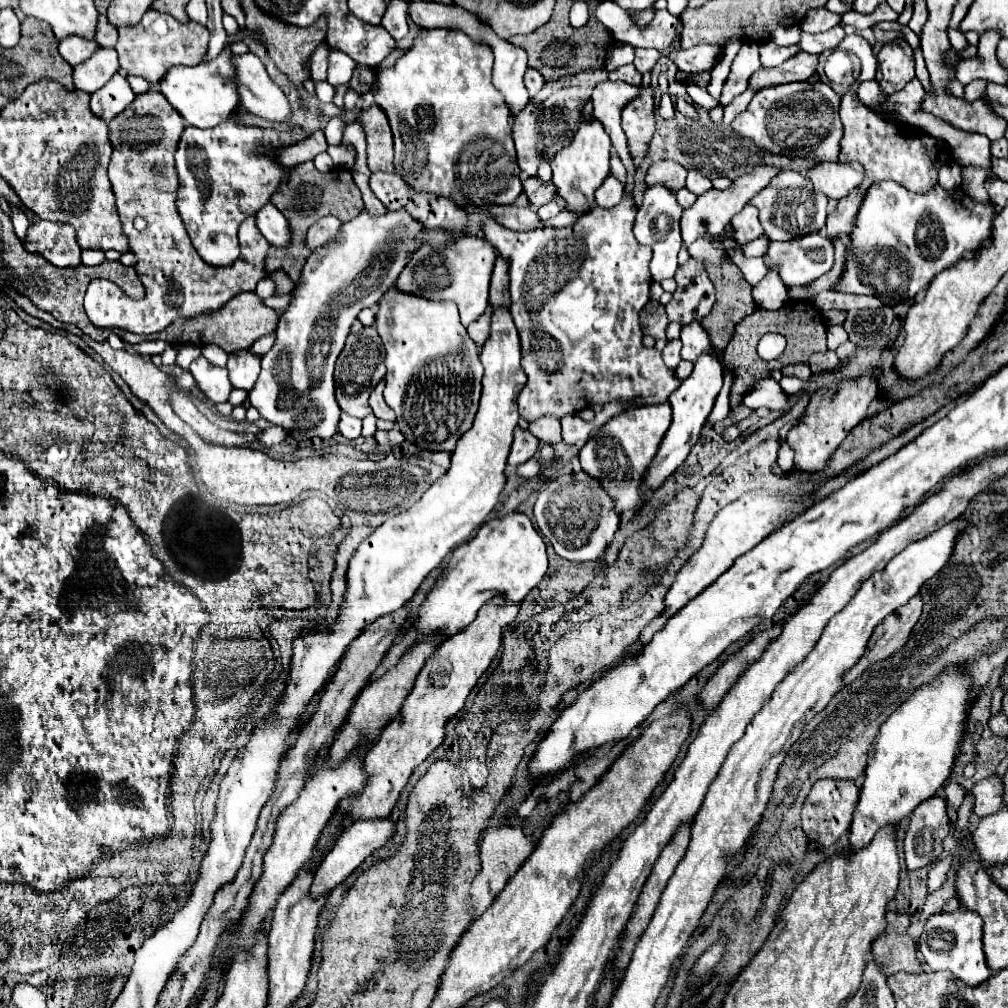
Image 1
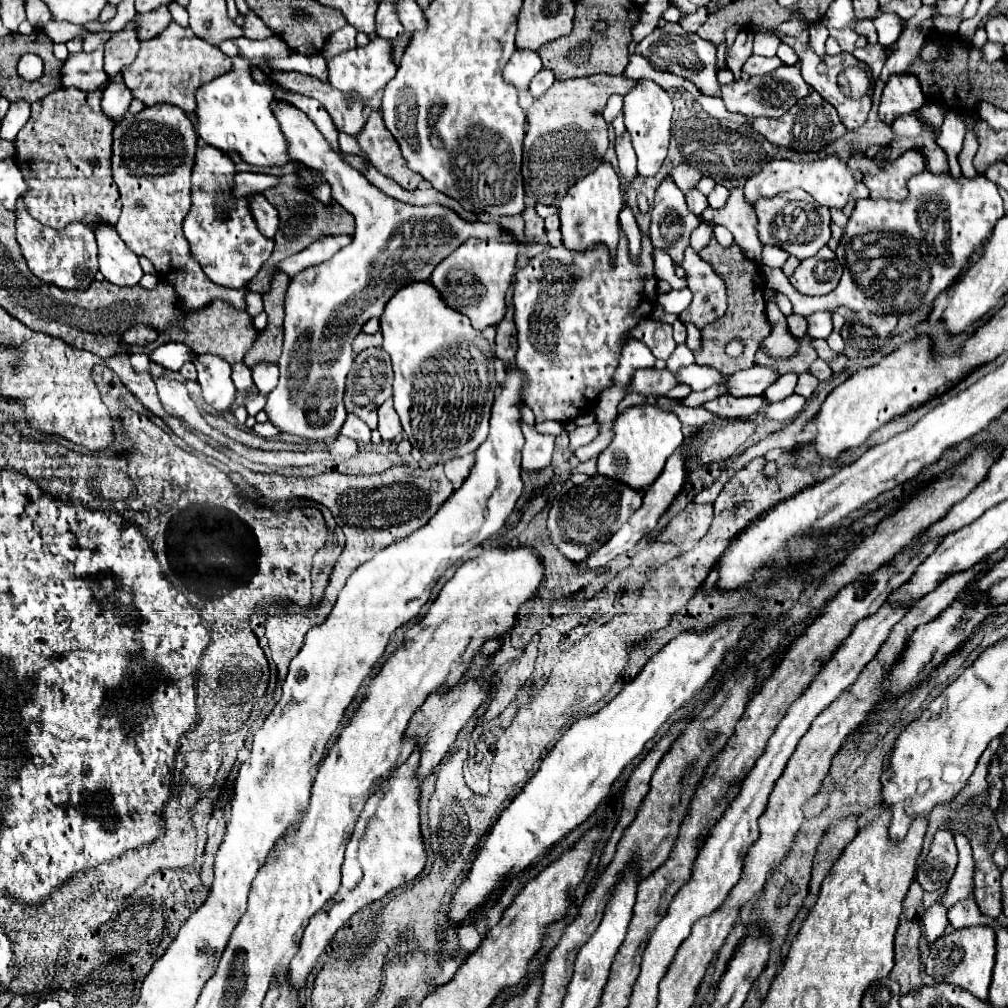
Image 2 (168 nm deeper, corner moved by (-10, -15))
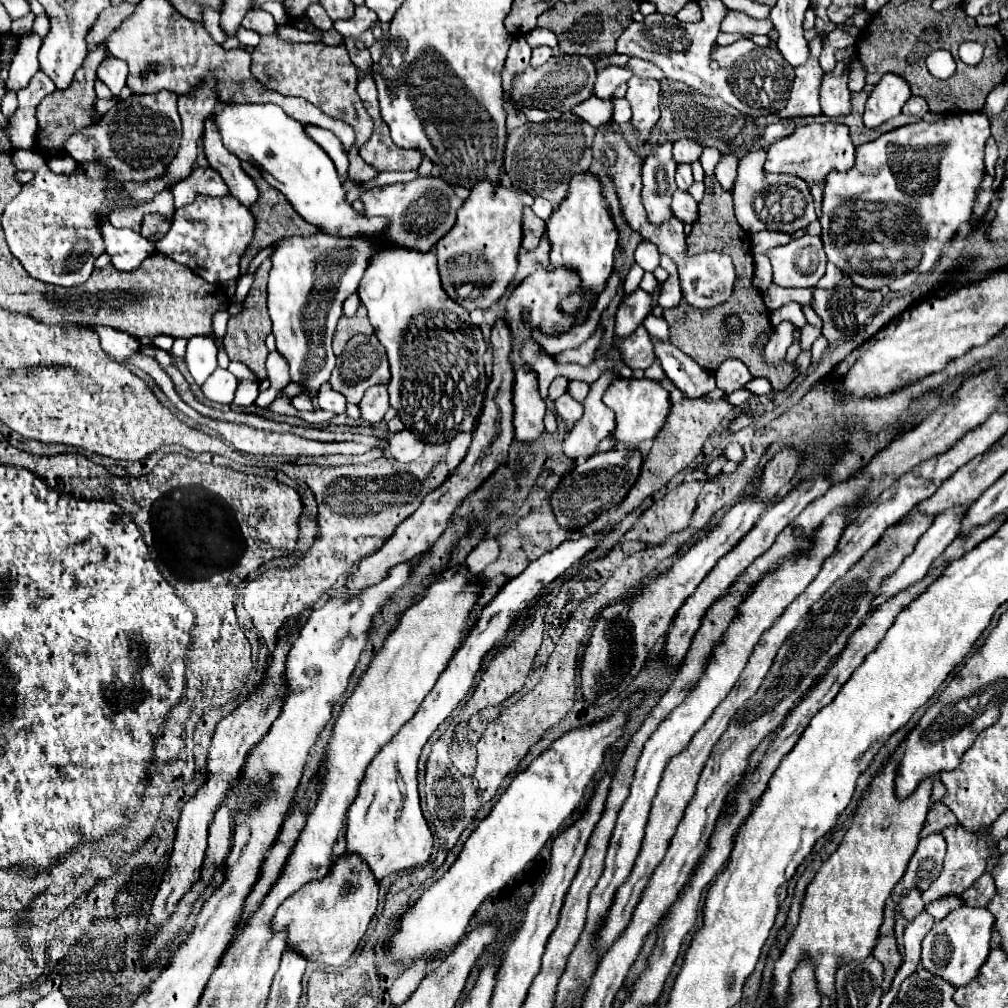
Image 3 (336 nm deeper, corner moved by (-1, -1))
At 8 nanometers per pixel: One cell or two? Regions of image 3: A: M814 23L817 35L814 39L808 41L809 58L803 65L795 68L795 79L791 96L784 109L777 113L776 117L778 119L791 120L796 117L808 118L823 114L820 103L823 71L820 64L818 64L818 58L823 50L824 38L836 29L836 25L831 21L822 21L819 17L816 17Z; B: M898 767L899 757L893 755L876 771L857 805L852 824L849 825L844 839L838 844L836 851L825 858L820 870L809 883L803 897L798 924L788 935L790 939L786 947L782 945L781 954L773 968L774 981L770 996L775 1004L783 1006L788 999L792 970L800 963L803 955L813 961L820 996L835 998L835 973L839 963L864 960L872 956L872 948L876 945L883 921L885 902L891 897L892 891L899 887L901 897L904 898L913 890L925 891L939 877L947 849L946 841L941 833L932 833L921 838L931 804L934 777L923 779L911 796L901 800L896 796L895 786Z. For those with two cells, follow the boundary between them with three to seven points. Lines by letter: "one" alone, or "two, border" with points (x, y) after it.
A: one
B: two, border (920, 837), (897, 884), (898, 886)

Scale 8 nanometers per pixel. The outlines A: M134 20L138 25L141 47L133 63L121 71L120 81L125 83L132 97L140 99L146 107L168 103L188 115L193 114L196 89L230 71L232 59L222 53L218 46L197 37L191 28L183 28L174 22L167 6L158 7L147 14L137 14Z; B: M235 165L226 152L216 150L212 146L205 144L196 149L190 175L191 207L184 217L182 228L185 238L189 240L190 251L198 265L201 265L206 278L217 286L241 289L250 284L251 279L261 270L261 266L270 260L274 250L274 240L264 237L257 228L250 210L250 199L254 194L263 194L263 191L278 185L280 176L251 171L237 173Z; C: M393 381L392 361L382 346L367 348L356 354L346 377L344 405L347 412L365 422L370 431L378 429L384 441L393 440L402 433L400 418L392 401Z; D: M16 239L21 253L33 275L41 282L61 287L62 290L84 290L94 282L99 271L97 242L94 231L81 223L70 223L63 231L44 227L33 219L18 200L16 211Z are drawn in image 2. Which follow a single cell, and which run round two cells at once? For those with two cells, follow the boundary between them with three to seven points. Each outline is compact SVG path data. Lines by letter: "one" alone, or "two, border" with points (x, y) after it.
A: two, border (173, 22), (155, 36), (141, 41)
B: two, border (237, 173), (234, 177), (232, 191), (238, 196), (247, 193), (252, 195)
C: two, border (391, 398), (387, 398), (377, 409), (378, 428)
D: one

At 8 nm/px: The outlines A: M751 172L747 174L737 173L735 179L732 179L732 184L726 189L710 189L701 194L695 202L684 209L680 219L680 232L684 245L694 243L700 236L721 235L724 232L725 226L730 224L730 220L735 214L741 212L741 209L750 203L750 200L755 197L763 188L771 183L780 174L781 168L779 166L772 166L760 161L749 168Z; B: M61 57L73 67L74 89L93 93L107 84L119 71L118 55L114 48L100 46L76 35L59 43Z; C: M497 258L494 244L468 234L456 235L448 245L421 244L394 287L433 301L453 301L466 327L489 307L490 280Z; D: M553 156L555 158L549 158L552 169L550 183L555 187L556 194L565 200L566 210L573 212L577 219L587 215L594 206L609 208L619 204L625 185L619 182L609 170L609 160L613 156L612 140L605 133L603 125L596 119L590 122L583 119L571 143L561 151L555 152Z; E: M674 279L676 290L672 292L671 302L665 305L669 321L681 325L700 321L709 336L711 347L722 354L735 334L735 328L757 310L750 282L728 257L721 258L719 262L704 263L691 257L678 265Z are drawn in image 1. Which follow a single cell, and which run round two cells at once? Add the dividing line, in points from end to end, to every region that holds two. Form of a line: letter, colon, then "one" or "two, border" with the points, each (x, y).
A: one
B: two, border (97, 44), (84, 60), (73, 67)
C: one
D: two, border (610, 173), (594, 193), (595, 205)
E: two, border (704, 263), (703, 267), (715, 290), (715, 301), (710, 310), (699, 320)

